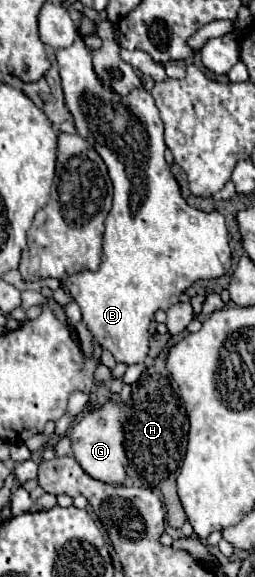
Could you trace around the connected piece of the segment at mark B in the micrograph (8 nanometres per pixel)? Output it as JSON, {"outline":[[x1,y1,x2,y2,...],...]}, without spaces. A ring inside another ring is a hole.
{"outline":[[78,35,74,45,68,49,56,51,58,71,64,89,64,103,74,119,76,133,94,143,94,151,102,157,108,167,108,175,114,185,114,205,108,213,104,225,104,245,102,245,102,263,96,273,84,271,64,279,64,287,72,293,74,301,82,311,82,321,90,327,96,341,108,349,116,363,136,365,144,363,148,355,150,339,150,321,154,319,156,309,172,307,184,289,188,289,198,279,222,277,230,269,230,247,228,247,228,229,224,217,218,211,204,213,190,207,182,195,176,179,170,173,170,167,164,159,164,121,154,103,154,97,144,87,132,89,128,95,118,95,108,85,104,85,92,67,90,51,84,45,84,37]]}

